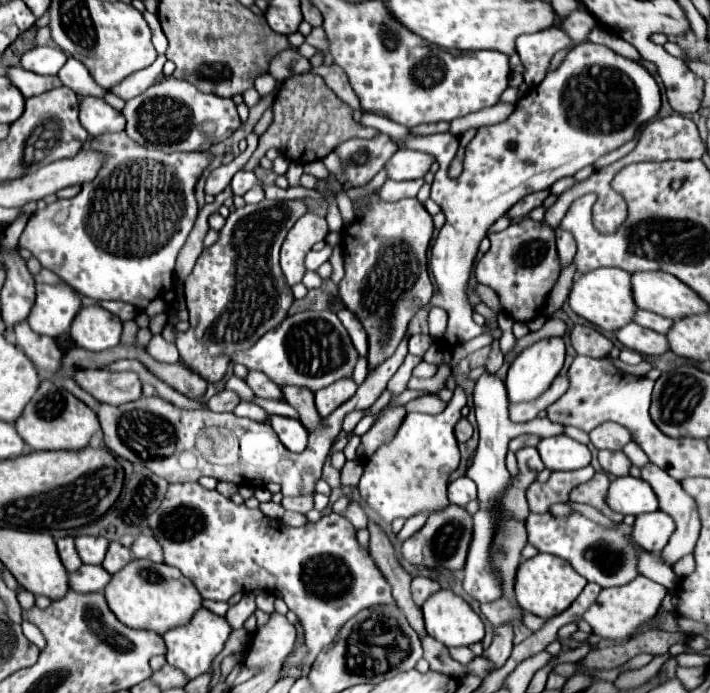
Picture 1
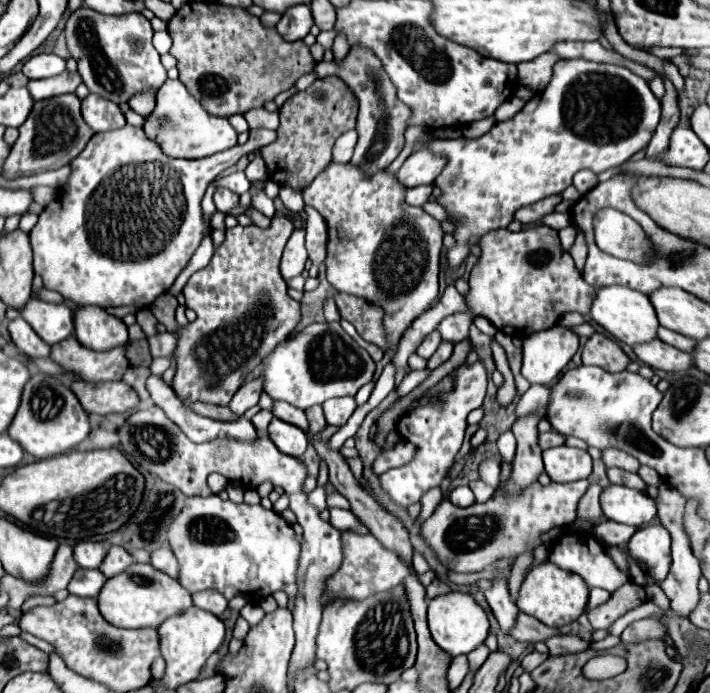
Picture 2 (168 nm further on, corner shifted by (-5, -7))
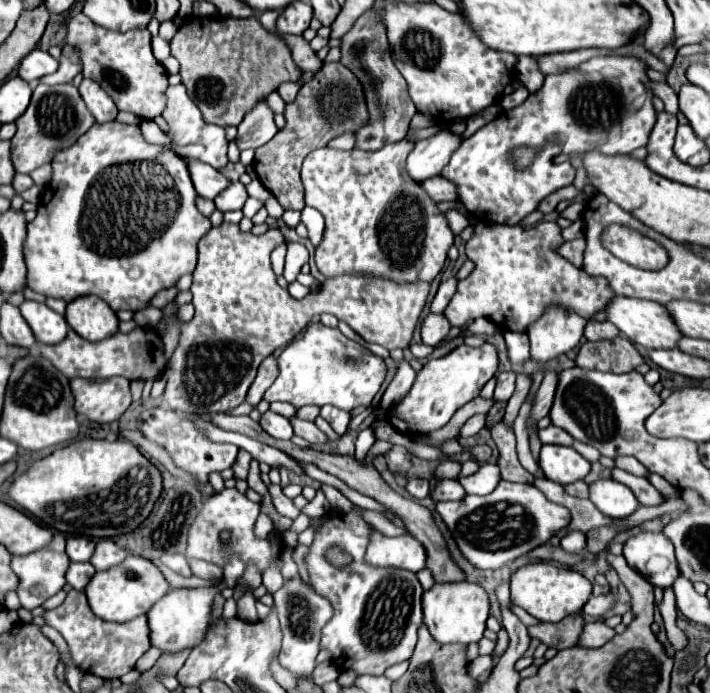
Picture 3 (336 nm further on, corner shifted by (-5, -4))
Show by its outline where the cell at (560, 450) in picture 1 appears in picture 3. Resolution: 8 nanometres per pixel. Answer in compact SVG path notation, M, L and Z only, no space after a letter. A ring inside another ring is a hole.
M542 446L538 462L546 478L558 484L572 484L590 472L590 462L570 446Z

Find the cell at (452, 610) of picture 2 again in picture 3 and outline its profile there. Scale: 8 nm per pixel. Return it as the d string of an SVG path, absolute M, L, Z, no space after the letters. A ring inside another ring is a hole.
M470 582L454 584L434 584L422 594L424 624L428 626L432 638L440 644L472 644L478 642L486 630L488 620L488 596L482 586Z

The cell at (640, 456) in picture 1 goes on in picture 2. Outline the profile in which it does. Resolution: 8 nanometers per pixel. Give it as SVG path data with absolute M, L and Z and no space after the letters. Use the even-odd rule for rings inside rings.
M640 467L638 475L640 475L648 485L652 485L652 487L658 487L658 483L662 483L662 477L660 477L654 469L650 469L650 467Z

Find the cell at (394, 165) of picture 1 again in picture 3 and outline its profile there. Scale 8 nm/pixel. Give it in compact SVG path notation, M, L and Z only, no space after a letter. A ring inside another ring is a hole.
M442 130L436 136L416 142L406 162L408 176L412 176L412 180L416 182L438 176L440 170L448 164L452 152L460 146L460 142L462 138L458 134L452 134L450 130Z

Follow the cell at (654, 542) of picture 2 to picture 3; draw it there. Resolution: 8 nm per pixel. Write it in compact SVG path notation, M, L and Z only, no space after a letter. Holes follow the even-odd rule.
M640 532L634 534L626 540L624 544L624 558L628 560L628 564L640 572L650 584L654 586L672 586L674 580L678 578L678 564L676 564L676 554L672 548L672 542L662 534L662 532Z

